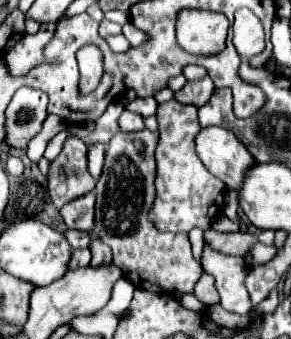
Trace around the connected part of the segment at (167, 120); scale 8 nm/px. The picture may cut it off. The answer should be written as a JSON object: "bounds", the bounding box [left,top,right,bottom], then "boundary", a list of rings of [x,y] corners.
{"bounds":[151,101,225,231],"boundary":[[[169,101],[159,105],[156,113],[159,124],[159,145],[157,145],[157,197],[151,209],[151,221],[159,231],[191,231],[193,227],[209,229],[211,221],[223,209],[225,185],[221,179],[213,177],[195,153],[195,137],[201,131],[197,121],[197,107],[181,105],[179,101]]]}

